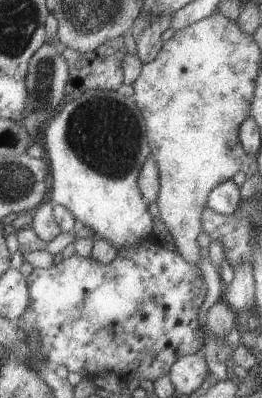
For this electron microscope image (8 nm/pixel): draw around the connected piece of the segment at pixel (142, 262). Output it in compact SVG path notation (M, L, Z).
M144 240L138 243L136 247L126 247L118 250L117 256L104 265L95 262L90 256L83 258L73 253L57 265L51 265L46 269L33 269L26 277L26 287L28 288L28 303L21 316L16 319L17 331L21 334L31 335L30 338L39 344L36 352L53 368L62 364L68 372L77 372L82 378L95 378L99 373L106 371L116 374L122 379L138 375L140 378L153 381L168 374L170 366L180 356L192 355L202 351L203 332L199 329L197 314L199 314L199 306L205 296L206 286L199 269L185 262L185 259L181 258L179 251L175 248L167 250L157 242Z

